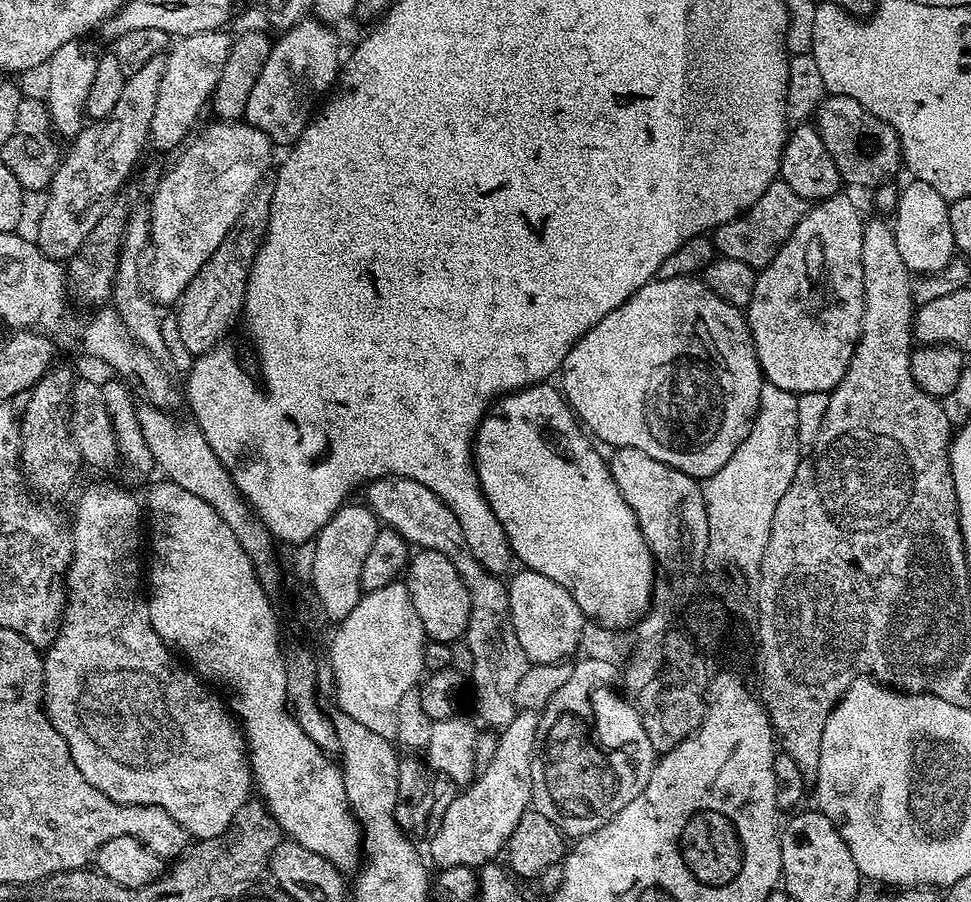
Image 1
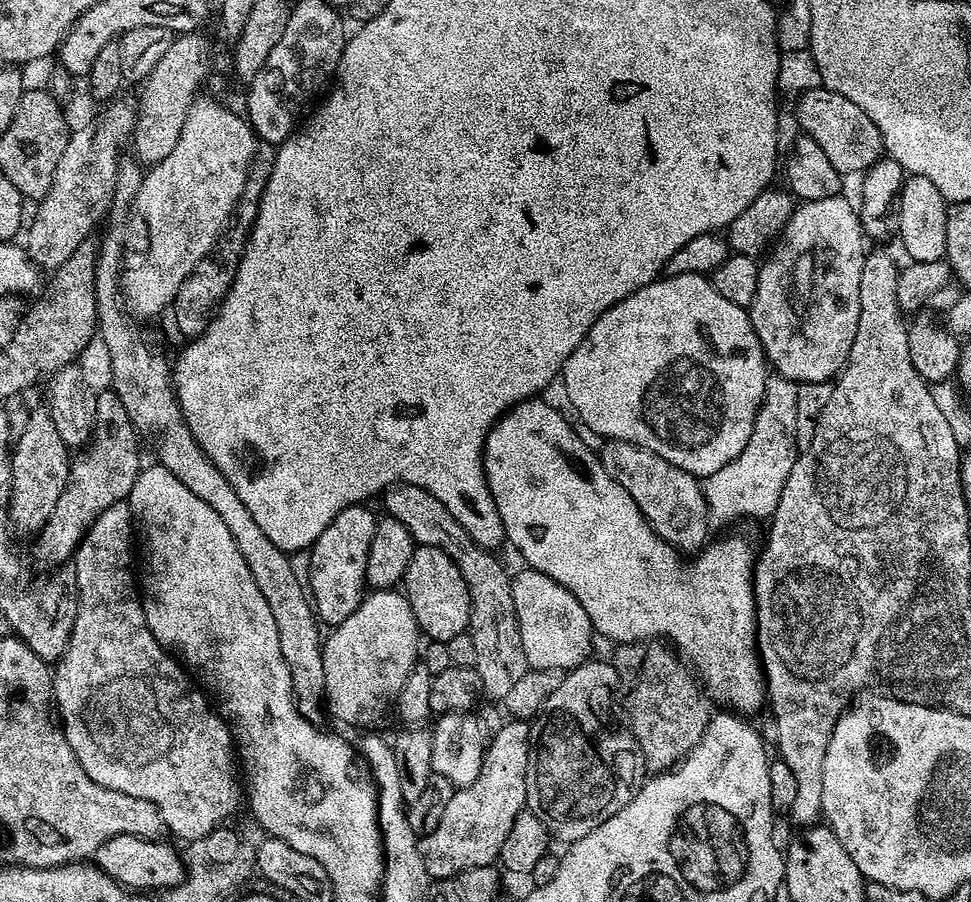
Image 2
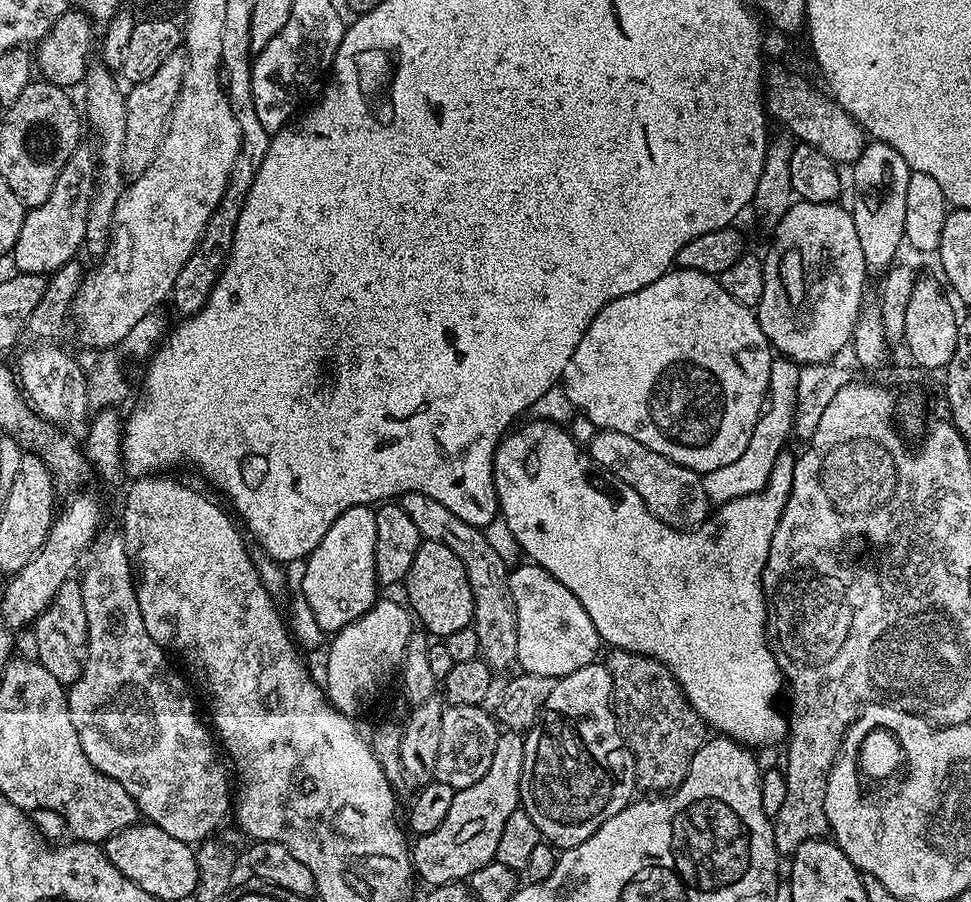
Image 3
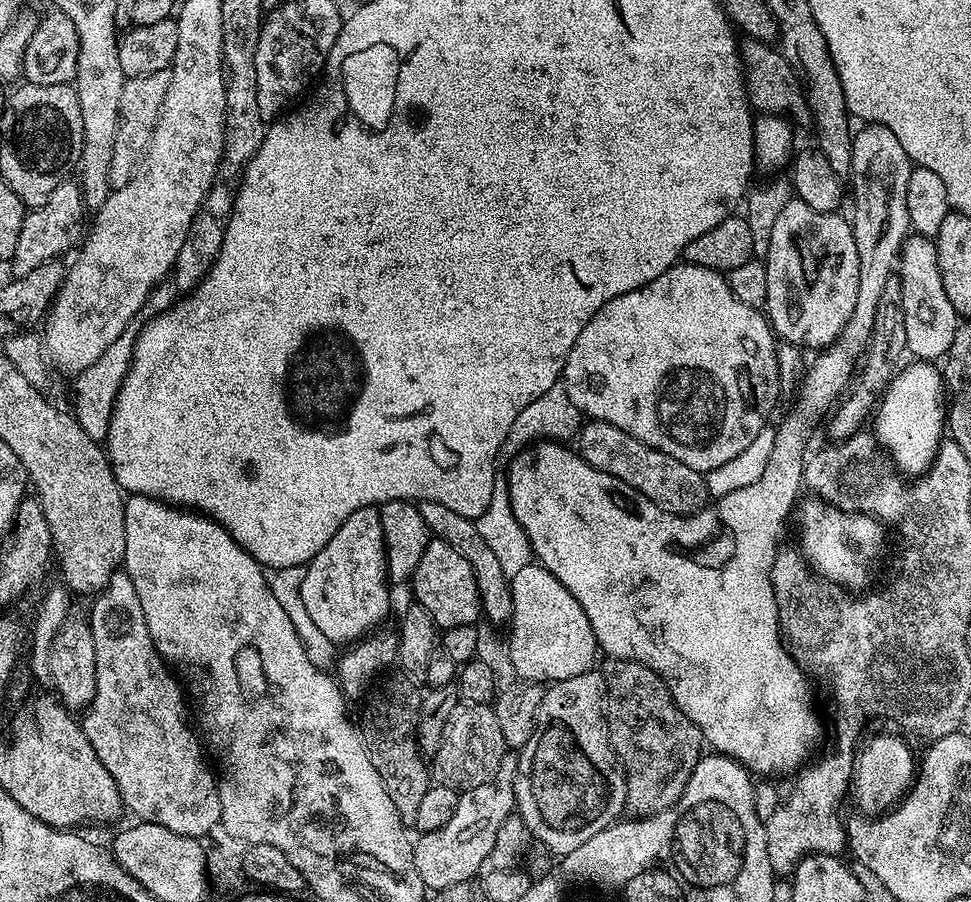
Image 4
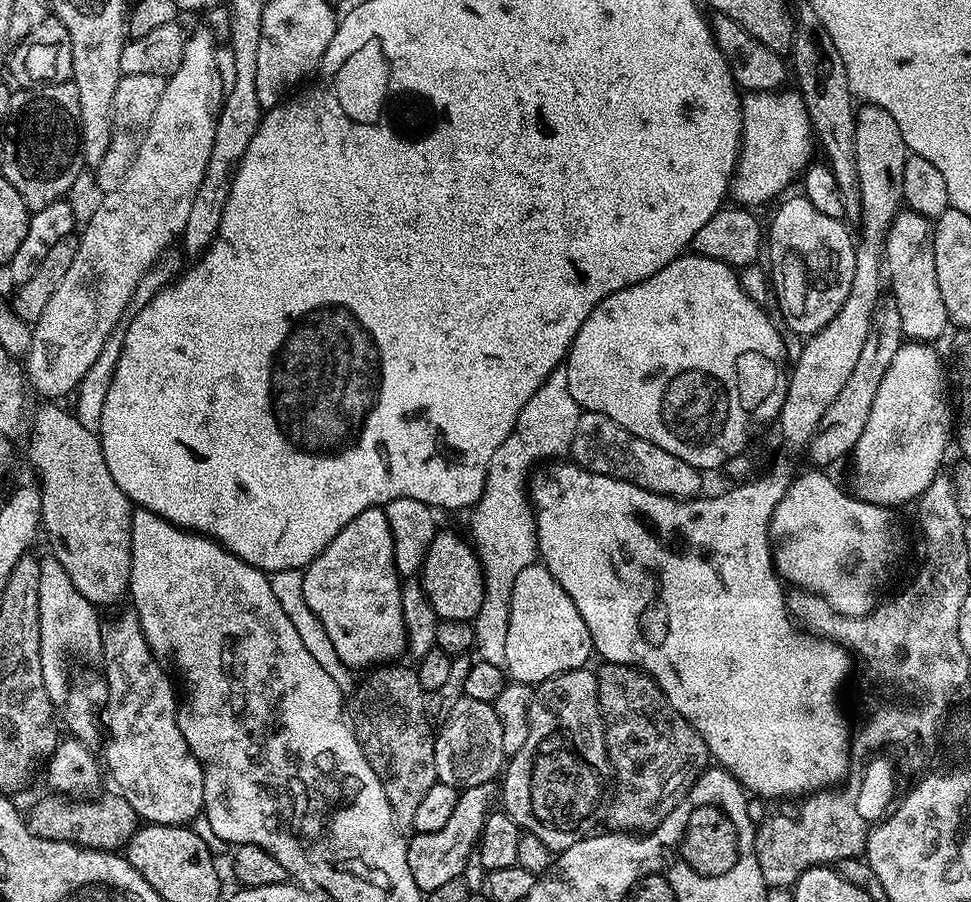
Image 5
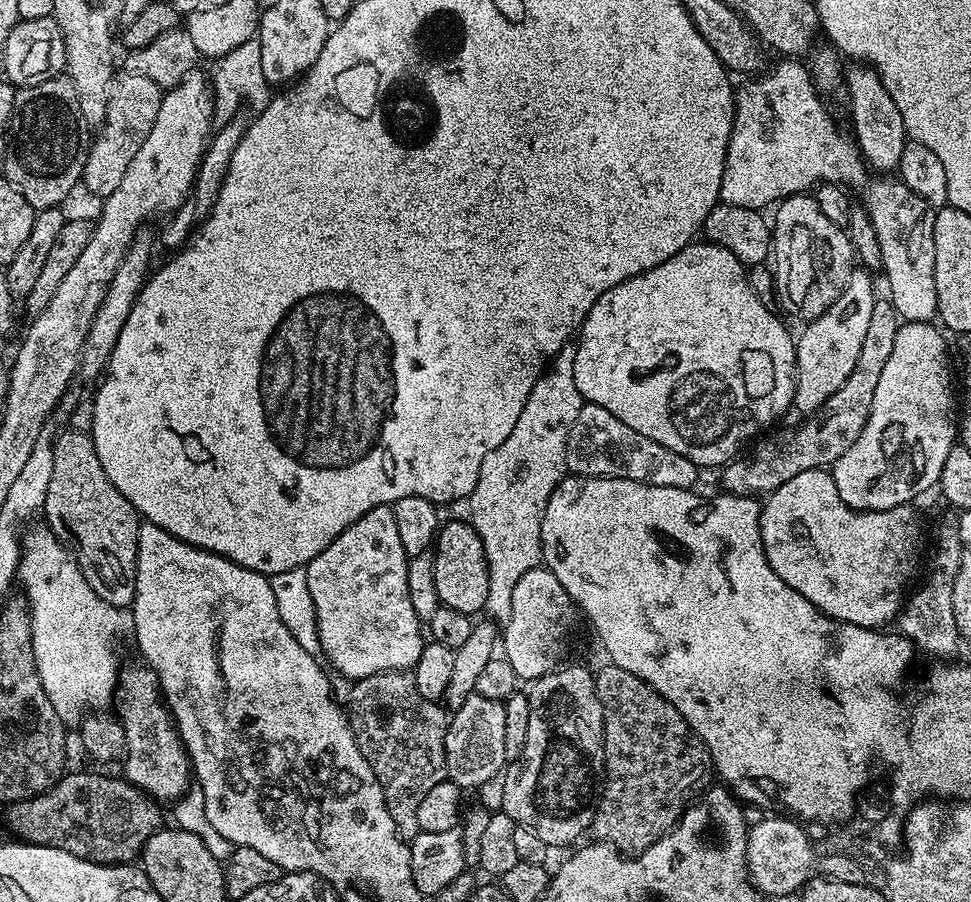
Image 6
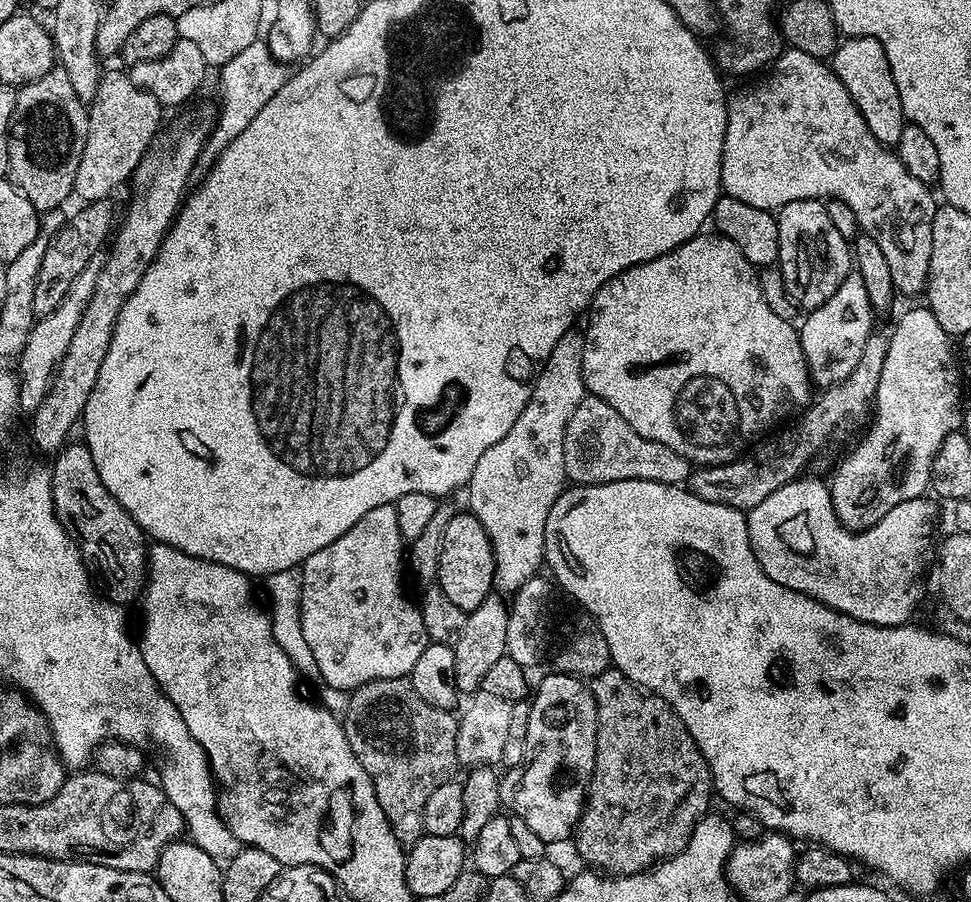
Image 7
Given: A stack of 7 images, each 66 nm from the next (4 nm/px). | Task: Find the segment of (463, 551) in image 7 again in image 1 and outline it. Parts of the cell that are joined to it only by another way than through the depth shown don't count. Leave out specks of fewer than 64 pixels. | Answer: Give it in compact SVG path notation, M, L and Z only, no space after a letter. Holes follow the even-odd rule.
M425 548L413 551L406 569L406 583L411 615L415 623L422 626L428 640L453 644L467 633L472 605L470 594L466 590L466 582L458 578L458 570L454 570L454 562L450 562L446 554Z

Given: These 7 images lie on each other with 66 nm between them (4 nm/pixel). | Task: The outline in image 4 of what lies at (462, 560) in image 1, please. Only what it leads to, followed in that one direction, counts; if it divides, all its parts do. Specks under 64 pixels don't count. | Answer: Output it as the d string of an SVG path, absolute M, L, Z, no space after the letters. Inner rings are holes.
M423 501L419 505L422 518L426 522L429 533L435 539L450 542L466 562L470 562L470 570L474 570L476 585L480 591L480 607L485 617L489 616L493 625L507 625L512 619L512 589L510 578L502 574L502 566L498 563L498 558L491 552L490 546L486 546L482 534L478 534L475 523L467 520L462 514L454 514L450 506L442 506L442 502Z

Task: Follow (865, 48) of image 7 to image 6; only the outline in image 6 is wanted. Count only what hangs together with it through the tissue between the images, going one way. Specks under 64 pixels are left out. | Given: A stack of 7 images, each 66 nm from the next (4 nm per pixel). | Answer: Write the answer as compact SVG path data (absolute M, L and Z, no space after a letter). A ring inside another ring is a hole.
M860 62L849 67L846 72L846 101L852 107L852 128L861 155L873 169L899 169L902 150L909 134L904 129L902 114L894 106L894 98L886 90L882 78L875 68Z

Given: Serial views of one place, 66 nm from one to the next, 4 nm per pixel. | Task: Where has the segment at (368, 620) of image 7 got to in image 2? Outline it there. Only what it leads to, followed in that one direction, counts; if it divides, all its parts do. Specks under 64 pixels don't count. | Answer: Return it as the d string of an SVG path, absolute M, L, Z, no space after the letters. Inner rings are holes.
M368 506L347 508L336 515L334 522L330 522L326 530L322 530L320 537L312 545L306 584L310 589L310 600L314 605L315 615L321 625L341 624L343 620L350 618L350 614L354 614L354 610L364 599L366 558L370 554L370 542L374 539L377 519L377 513L372 513Z

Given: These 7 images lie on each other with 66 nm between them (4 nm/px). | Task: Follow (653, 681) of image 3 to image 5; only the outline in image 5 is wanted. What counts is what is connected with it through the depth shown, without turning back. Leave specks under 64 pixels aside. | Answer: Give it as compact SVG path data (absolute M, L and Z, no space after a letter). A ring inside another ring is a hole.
M604 662L601 665L601 668L597 667L595 669L596 685L598 686L600 710L604 714L604 745L608 751L608 762L612 765L612 771L614 773L612 803L609 807L606 820L607 823L612 823L609 825L617 832L647 834L653 828L659 826L684 801L686 794L692 789L692 785L704 773L705 768L709 767L710 757L708 755L708 747L706 746L706 742L698 734L698 730L694 730L694 726L690 726L690 722L686 718L682 718L682 714L678 714L678 710L674 710L674 706L670 706L666 694L662 694L662 690L652 681L652 677L647 676L641 668L637 668L634 664L610 664Z

